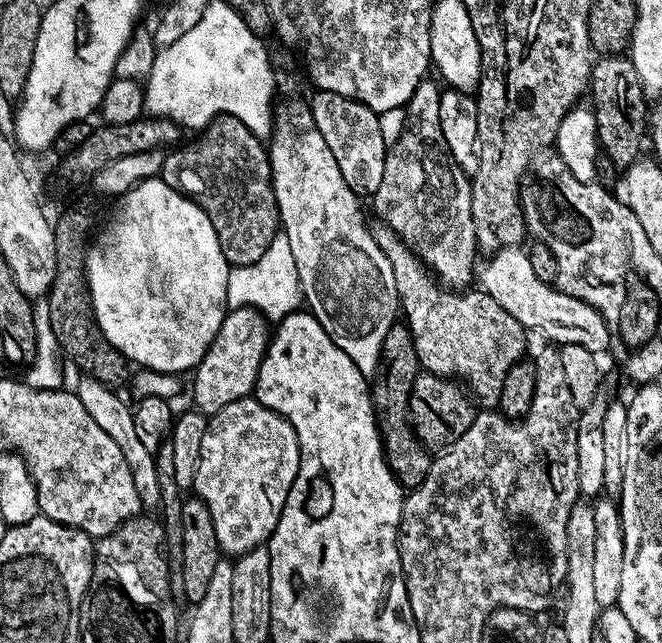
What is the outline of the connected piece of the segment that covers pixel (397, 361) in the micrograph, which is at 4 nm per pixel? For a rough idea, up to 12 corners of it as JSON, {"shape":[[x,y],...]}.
{"shape":[[407,323],[382,338],[370,380],[384,461],[411,490],[433,453],[408,416],[421,372]]}

